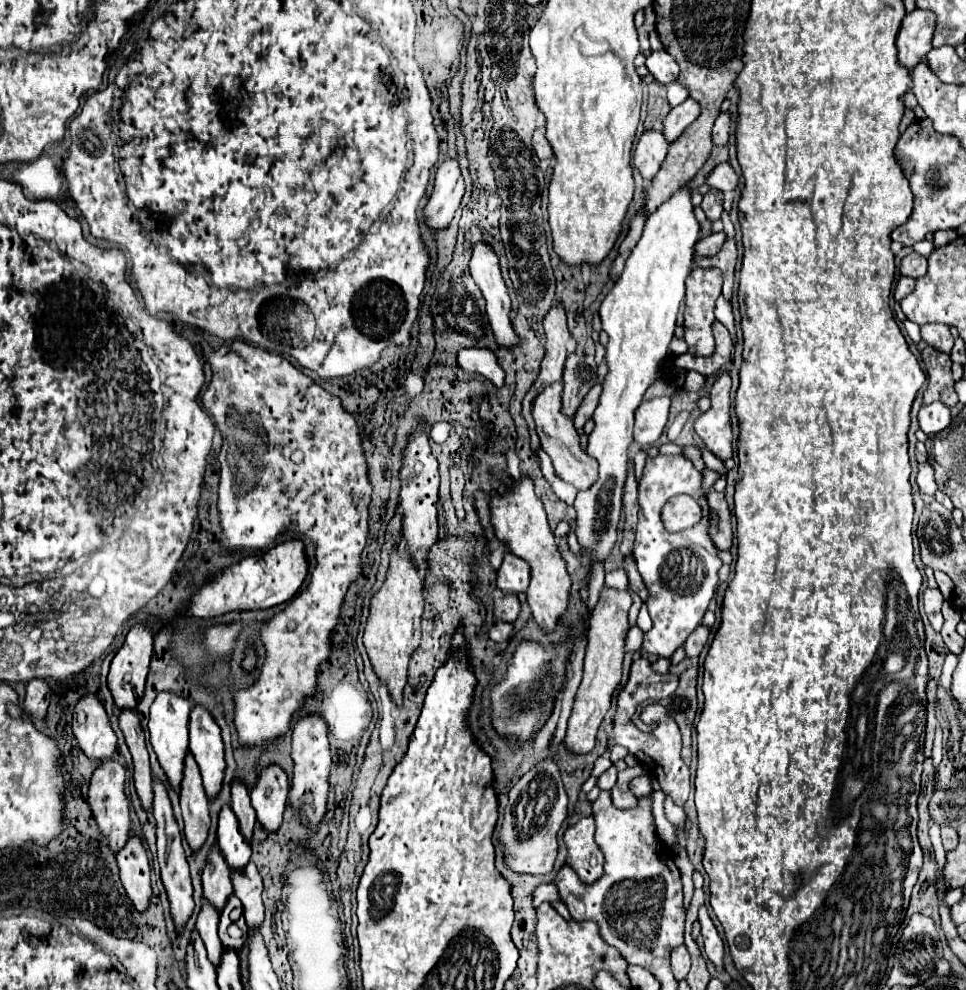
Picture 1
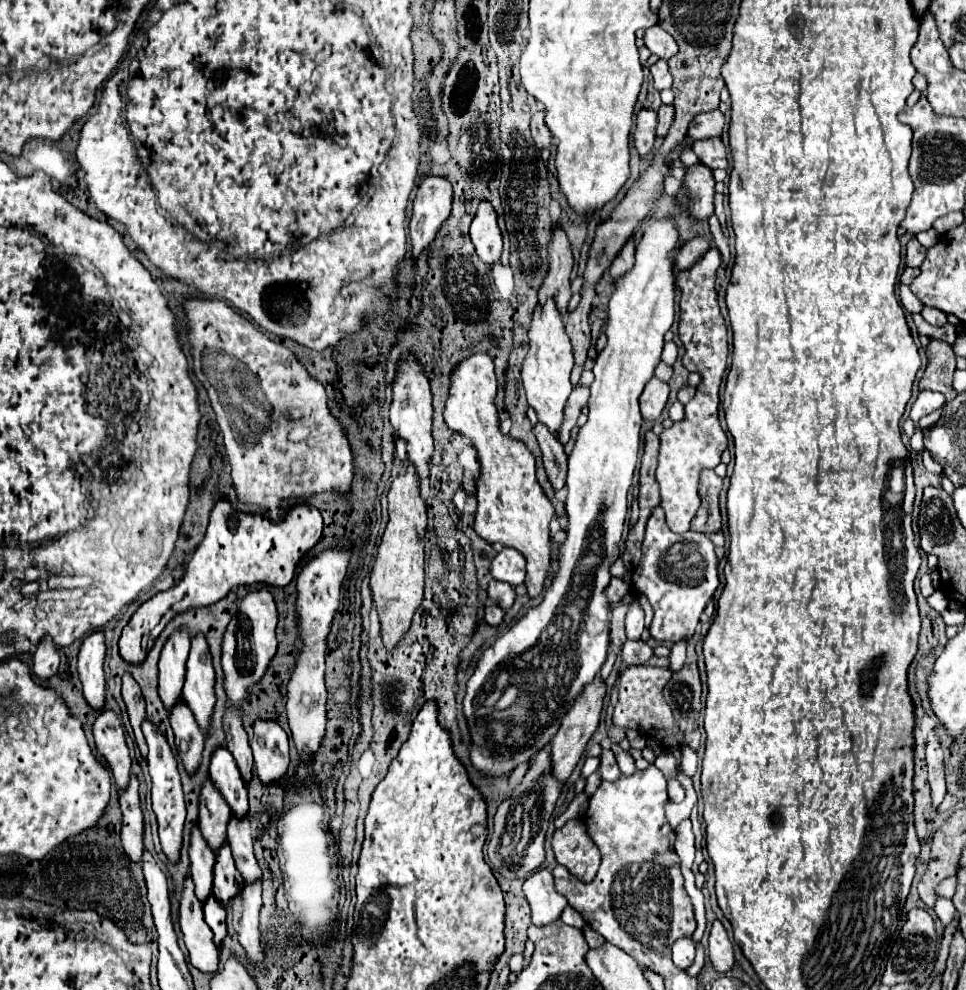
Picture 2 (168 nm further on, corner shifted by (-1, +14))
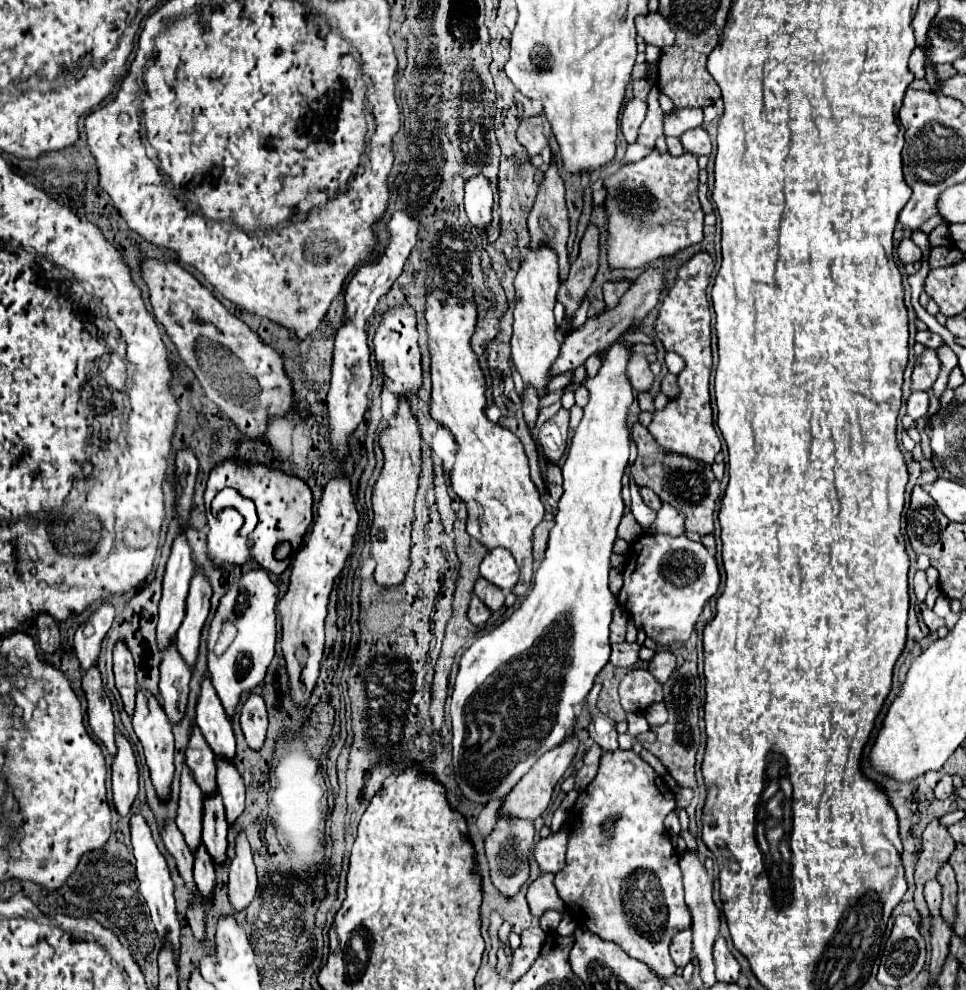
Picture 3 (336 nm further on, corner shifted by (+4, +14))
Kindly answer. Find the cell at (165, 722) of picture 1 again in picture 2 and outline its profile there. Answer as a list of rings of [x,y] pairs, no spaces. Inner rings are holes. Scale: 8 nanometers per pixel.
[[[180,629],[170,635],[160,655],[160,673],[158,673],[158,695],[164,709],[170,713],[172,705],[182,699],[182,685],[186,673],[186,659],[190,651],[190,635],[186,629]]]

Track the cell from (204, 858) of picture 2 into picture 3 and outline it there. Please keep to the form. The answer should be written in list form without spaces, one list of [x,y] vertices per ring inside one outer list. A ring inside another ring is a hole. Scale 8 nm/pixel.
[[[183,765],[181,773],[181,791],[179,791],[179,807],[177,807],[177,827],[185,835],[187,845],[195,851],[201,845],[201,819],[203,817],[203,791],[195,785],[195,777],[187,765]]]

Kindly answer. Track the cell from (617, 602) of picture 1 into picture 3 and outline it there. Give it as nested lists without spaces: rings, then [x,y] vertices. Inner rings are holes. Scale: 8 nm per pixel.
[[[575,735],[567,737],[559,747],[547,751],[539,761],[537,765],[513,787],[513,791],[503,799],[503,805],[499,809],[499,817],[515,817],[515,819],[537,819],[549,805],[551,801],[551,795],[553,795],[553,789],[555,785],[559,783],[559,779],[563,777],[563,773],[567,771],[575,751],[577,751],[577,745],[579,745],[579,739]]]

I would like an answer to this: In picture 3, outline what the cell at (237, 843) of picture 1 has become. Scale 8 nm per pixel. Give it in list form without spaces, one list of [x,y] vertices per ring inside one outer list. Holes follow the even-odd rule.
[[[209,675],[201,681],[199,699],[197,699],[197,725],[203,731],[203,737],[215,751],[215,755],[223,755],[229,761],[235,759],[235,737],[231,729],[231,721],[211,685]]]

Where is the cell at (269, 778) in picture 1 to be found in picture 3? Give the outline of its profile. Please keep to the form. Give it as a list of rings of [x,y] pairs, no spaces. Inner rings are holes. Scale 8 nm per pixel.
[[[249,693],[247,701],[243,703],[239,711],[239,723],[241,731],[249,743],[251,749],[261,749],[267,733],[267,711],[263,697],[259,693]]]

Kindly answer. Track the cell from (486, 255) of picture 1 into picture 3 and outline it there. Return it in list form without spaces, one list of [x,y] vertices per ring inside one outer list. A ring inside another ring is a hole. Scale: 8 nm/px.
[[[475,175],[465,181],[465,211],[475,227],[487,227],[491,221],[493,191],[489,179]]]

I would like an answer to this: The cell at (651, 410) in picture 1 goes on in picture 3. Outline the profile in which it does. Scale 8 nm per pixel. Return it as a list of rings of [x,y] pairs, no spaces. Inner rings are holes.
[[[643,343],[633,345],[631,361],[627,361],[627,377],[635,391],[649,391],[653,383],[655,375],[649,369],[649,361],[647,361],[649,353],[653,353],[653,345],[643,345]]]

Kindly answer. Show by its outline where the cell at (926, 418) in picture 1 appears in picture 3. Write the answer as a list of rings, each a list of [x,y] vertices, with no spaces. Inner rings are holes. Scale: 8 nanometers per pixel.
[[[923,391],[911,393],[909,399],[907,399],[907,415],[909,415],[913,421],[917,421],[917,419],[921,419],[927,411],[929,411],[929,395],[923,393]]]

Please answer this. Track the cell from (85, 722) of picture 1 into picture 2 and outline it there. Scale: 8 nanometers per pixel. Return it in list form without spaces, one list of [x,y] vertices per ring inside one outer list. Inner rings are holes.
[[[92,633],[84,639],[78,655],[78,673],[82,681],[82,693],[92,711],[102,711],[106,707],[106,697],[104,697],[104,655],[106,655],[106,645],[104,645],[104,635],[102,633]]]

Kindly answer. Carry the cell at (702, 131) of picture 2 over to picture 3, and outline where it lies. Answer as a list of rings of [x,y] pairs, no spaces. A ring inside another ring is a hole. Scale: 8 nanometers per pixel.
[[[677,109],[665,115],[663,131],[671,137],[681,137],[687,129],[703,125],[703,111],[701,109]]]

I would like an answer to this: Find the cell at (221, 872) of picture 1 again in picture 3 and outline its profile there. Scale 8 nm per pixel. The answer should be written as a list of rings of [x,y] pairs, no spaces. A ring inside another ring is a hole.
[[[195,723],[191,727],[185,763],[193,771],[195,781],[203,789],[203,795],[213,795],[217,789],[217,785],[215,785],[215,753],[207,745],[201,729]]]

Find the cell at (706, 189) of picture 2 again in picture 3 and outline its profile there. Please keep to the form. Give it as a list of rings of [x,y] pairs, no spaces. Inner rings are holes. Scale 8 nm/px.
[[[653,149],[637,163],[621,165],[605,179],[605,215],[607,215],[607,263],[611,269],[637,269],[661,257],[673,257],[689,245],[703,241],[703,211],[697,199],[699,167],[693,153],[673,157]]]

